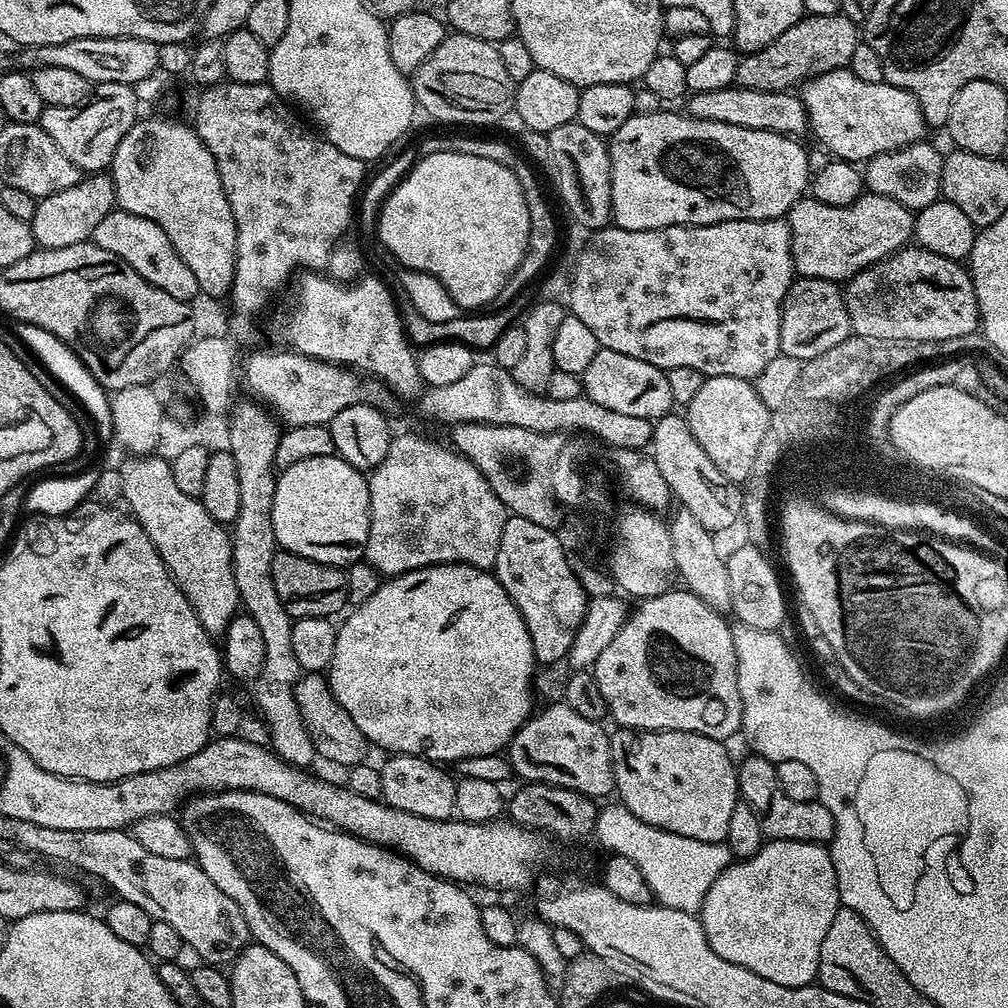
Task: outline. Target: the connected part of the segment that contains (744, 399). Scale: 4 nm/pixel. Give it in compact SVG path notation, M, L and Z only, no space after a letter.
M709 376L702 382L698 394L690 398L686 406L686 419L690 434L698 438L698 446L706 450L710 462L726 474L737 486L741 477L751 467L752 455L755 455L756 443L760 443L768 426L766 402L756 392L753 381L733 376Z

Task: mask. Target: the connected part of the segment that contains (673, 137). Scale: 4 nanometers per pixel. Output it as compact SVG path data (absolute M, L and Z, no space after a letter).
M661 110L652 114L633 115L607 141L610 154L610 202L612 203L611 223L622 230L654 230L675 224L717 224L731 220L778 220L787 217L788 211L801 200L810 188L808 152L800 145L799 139L783 136L770 130L752 130L746 126L734 126L726 122L699 120L687 114Z

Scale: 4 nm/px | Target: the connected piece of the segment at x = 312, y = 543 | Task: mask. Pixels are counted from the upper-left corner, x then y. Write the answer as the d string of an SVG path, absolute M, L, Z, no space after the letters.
M342 457L305 458L277 475L274 490L274 534L277 545L285 552L293 552L314 562L347 566L364 556L370 534L370 490L368 476L361 469L350 466Z

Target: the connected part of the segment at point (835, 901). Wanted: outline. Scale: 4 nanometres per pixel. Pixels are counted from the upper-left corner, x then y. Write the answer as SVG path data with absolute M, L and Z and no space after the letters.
M768 840L761 844L760 849L753 856L737 859L714 878L714 886L706 894L699 910L700 925L704 927L706 942L710 942L710 950L718 954L718 958L726 958L726 962L734 962L734 966L742 966L746 970L754 970L758 978L766 978L769 982L778 982L778 986L787 988L801 988L813 983L817 979L816 971L822 954L822 942L830 930L830 922L834 922L834 914L842 907L840 891L838 890L838 878L834 874L834 862L831 851L823 843L814 840Z

